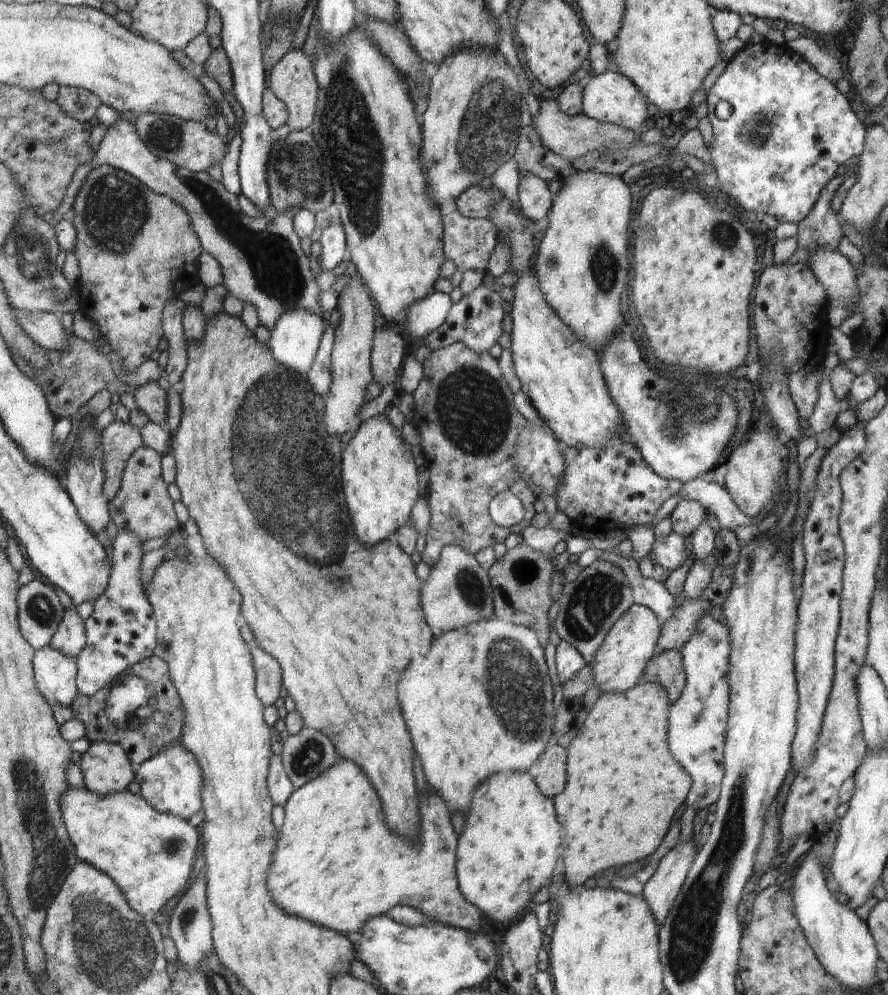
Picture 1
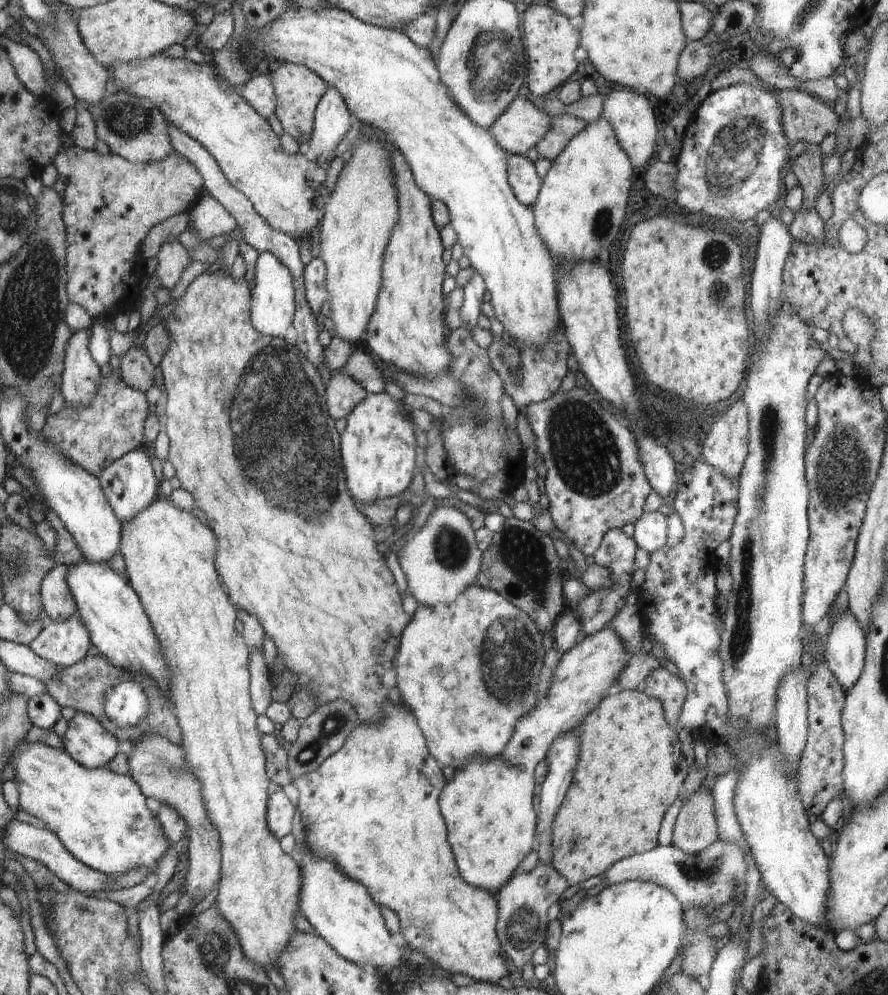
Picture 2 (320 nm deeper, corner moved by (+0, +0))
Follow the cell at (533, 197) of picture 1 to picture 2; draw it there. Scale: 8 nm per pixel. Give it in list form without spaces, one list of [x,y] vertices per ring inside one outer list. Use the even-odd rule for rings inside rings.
[[[511,155],[507,162],[507,173],[519,201],[533,207],[542,184],[534,163],[525,155]]]

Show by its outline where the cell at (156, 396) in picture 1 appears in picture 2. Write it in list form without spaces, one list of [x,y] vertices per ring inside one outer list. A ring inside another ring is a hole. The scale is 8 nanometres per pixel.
[[[141,345],[130,347],[120,358],[121,379],[129,386],[146,392],[154,384],[154,368]]]

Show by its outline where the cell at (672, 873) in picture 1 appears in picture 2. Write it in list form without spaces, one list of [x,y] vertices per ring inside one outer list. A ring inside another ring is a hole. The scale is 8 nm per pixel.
[[[700,787],[681,806],[673,827],[673,845],[688,854],[698,854],[719,839],[711,791]]]

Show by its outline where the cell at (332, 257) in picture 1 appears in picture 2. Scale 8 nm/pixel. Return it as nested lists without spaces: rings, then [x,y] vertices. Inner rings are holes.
[[[314,258],[303,270],[305,299],[314,316],[320,312],[322,304],[329,300],[329,292],[326,292],[327,268],[324,268],[324,263],[322,258]]]

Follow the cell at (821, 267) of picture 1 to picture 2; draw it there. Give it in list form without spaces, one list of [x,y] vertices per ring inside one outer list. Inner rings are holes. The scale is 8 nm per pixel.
[[[815,207],[799,209],[793,215],[789,231],[794,241],[821,243],[825,239],[825,222],[822,221]]]

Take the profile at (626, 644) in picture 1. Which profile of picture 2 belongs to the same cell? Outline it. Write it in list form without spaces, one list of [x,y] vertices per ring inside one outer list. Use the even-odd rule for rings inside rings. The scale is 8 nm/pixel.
[[[608,626],[598,633],[586,636],[567,653],[562,654],[546,696],[516,722],[514,736],[504,748],[504,752],[491,759],[480,757],[476,762],[470,762],[470,766],[454,770],[454,778],[443,788],[444,798],[439,798],[439,809],[444,810],[443,818],[448,818],[448,830],[452,830],[449,832],[452,850],[456,854],[456,862],[459,863],[459,873],[468,884],[494,892],[511,880],[510,876],[514,874],[516,866],[534,846],[536,818],[539,817],[532,806],[536,788],[536,764],[547,756],[547,750],[556,737],[572,727],[579,726],[583,718],[599,705],[604,696],[615,690],[620,671],[628,657],[623,642],[616,636],[612,627]]]

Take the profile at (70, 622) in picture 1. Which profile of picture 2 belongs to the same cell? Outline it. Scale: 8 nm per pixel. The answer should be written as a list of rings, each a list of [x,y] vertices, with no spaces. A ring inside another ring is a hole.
[[[58,563],[42,582],[42,599],[47,621],[62,622],[77,612],[77,604],[67,583],[69,568]]]

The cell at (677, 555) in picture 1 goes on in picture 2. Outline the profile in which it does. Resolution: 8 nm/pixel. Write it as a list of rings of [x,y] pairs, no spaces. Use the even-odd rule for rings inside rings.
[[[660,511],[643,512],[634,523],[632,536],[637,546],[649,554],[667,546],[667,517]]]

